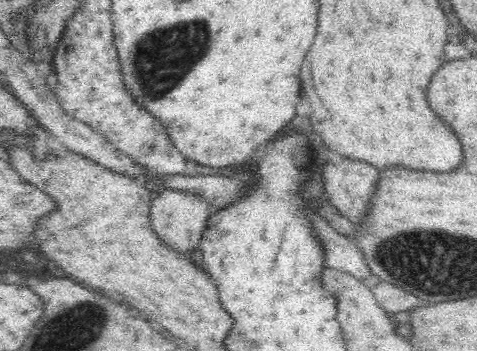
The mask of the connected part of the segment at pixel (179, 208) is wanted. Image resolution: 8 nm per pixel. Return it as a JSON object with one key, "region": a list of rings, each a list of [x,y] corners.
{"region":[[[165,189],[153,199],[152,206],[150,206],[150,225],[156,231],[160,241],[166,242],[174,250],[186,252],[186,254],[190,254],[194,250],[196,256],[199,256],[199,242],[207,218],[211,215],[208,212],[208,206],[209,203],[197,194]]]}

